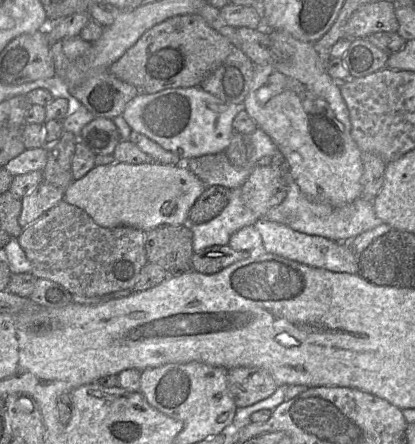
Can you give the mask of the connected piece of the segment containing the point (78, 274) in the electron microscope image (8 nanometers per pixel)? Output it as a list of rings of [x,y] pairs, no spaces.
[[[63,200],[25,227],[17,240],[31,263],[33,276],[53,281],[72,295],[95,297],[132,289],[142,268],[148,263],[144,231],[130,226],[103,228],[85,211]]]

